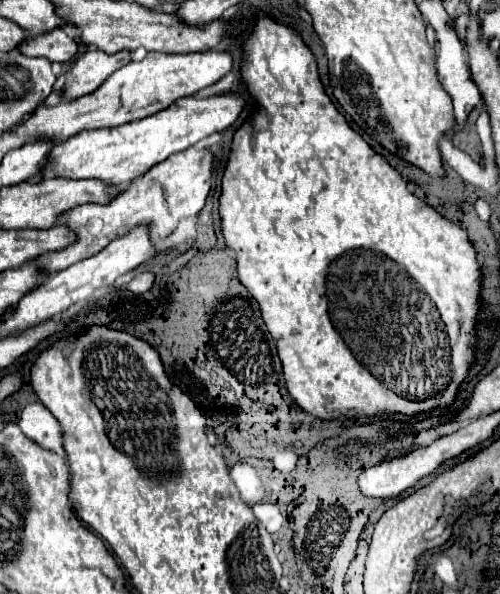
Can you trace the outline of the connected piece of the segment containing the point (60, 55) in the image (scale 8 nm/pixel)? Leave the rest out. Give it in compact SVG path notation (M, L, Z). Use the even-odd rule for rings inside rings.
M56 28L46 34L32 36L28 42L22 42L18 50L26 56L40 56L48 58L50 62L64 64L74 60L74 56L78 54L78 44L64 28Z

